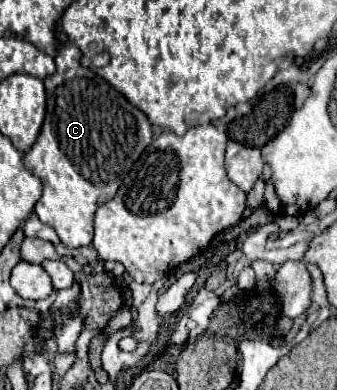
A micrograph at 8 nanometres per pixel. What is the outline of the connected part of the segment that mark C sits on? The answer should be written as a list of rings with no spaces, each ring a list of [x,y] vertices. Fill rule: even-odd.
[[[57,27],[57,41],[59,41],[59,47],[57,47],[57,55],[53,57],[57,69],[53,75],[43,79],[45,91],[47,91],[45,121],[43,121],[37,141],[23,155],[23,163],[43,183],[43,195],[35,205],[37,217],[57,231],[63,245],[75,249],[75,247],[91,245],[93,215],[95,215],[97,203],[105,203],[105,201],[113,199],[113,195],[121,187],[123,179],[131,171],[133,163],[139,159],[139,155],[145,151],[145,147],[151,143],[153,129],[151,129],[151,123],[143,111],[133,107],[119,91],[115,91],[95,71],[91,71],[79,63],[79,57],[81,57],[79,49],[73,43],[69,43],[67,35],[59,27]]]

